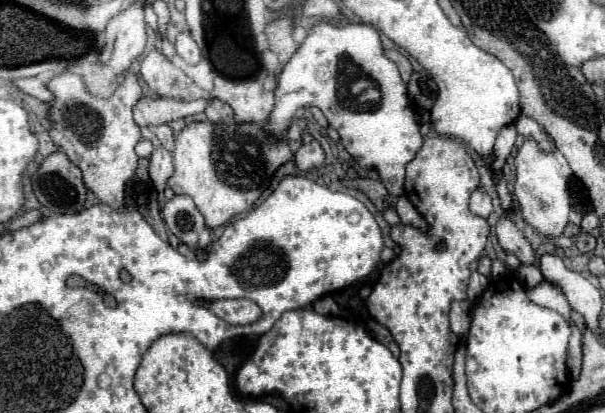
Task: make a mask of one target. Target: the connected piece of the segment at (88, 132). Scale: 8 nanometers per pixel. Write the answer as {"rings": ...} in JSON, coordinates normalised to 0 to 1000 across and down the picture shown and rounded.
{"rings":[[[101,177],[101,182],[88,186],[81,196],[81,215],[91,225],[91,245],[81,269],[81,288],[88,298],[84,303],[88,346],[98,351],[124,400],[131,400],[131,409],[137,414],[137,438],[140,438],[144,458],[150,458],[170,492],[187,496],[187,506],[207,506],[207,492],[203,492],[207,443],[220,429],[220,419],[226,409],[230,380],[223,375],[223,351],[233,341],[233,312],[220,293],[220,259],[233,240],[233,206],[226,201],[226,186],[220,177],[210,177],[203,201],[193,211],[187,235],[180,235],[180,240],[164,240],[164,235],[154,235],[150,225],[144,225],[137,191],[124,177]]]}

